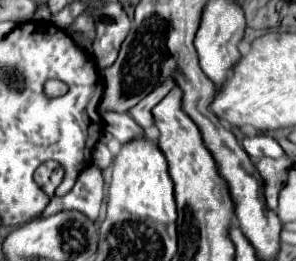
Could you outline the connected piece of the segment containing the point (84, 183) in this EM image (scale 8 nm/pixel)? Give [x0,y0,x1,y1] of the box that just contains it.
[41,164,105,220]

